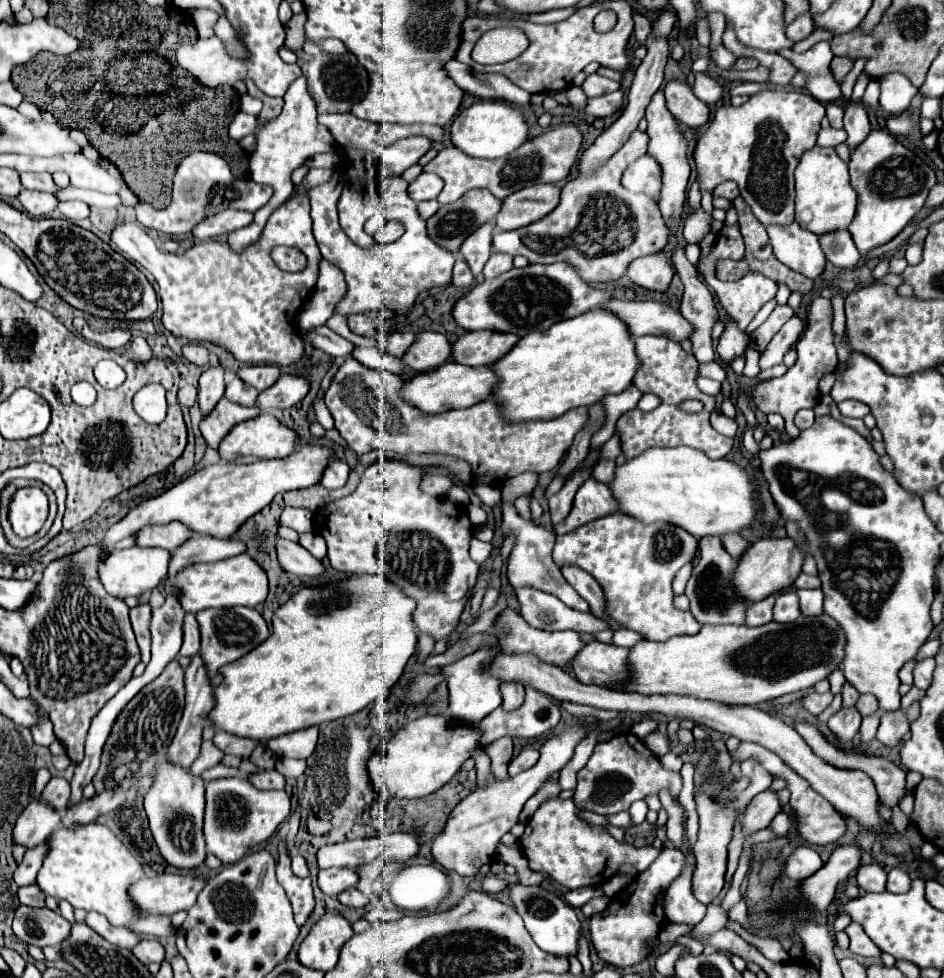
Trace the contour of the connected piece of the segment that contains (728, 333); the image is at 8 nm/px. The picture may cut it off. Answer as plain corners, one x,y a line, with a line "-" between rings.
731,319
731,321
725,325
725,329
723,329
721,337
719,337
717,353
719,353
719,357
721,357
723,361
729,363
733,357
743,355
745,349
747,349
747,345
749,345
747,335
741,333
739,327
737,327
737,323
735,323
735,319

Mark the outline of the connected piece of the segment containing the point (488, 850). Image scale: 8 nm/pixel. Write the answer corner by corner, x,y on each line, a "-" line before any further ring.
571,727
565,733
553,735
545,741
541,747
541,759
535,767
507,779
491,779
485,785
477,785
471,795
467,795
449,815
443,831
431,845
433,861
447,871
457,871
459,875
475,875
477,869
485,863
493,861
493,855
497,853
499,839
519,821
519,813
525,805
525,801
537,793
537,789
543,785
543,781
555,773
561,771
567,761
573,757
573,749
583,739
585,727

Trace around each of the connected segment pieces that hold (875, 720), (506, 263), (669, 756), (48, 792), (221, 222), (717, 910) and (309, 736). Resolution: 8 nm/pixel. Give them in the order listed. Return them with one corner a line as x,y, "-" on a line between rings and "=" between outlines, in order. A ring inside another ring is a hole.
879,711
863,717
863,723
861,723
861,741
863,743
867,743
867,741
871,741
875,737
877,727
879,727
879,719
881,719
=
493,251
493,253
491,253
491,257
489,257
489,261
485,263
485,269
483,269
485,279
497,277
497,275
501,275
501,273
509,271
509,269
513,267
513,265
511,265
511,261
513,261
513,257
511,257
511,255
501,255
501,253
=
665,753
663,757
661,757
661,765
663,767
667,767
669,771
681,771
681,767
683,767
683,761
679,759
679,755
675,755
675,753
=
53,777
45,785
45,789
41,791
39,799
45,801
47,805
55,807
55,811
63,813
67,809
67,805
69,805
69,783
65,779
61,779
61,777
=
223,211
215,217
209,217
205,219
203,223
199,223
195,229
193,229
193,235
195,239
199,241
207,241
207,239
215,239
215,237
223,237
235,229
241,229
241,227
247,227
249,223
253,221
253,213
247,213
247,211
=
709,903
709,905
707,905
707,915
705,915
705,919
701,921
701,927
695,927
695,933
697,933
699,937
709,935
709,933
715,933
715,931
723,929
725,921
727,921
727,913
723,911
723,907
717,905
717,903
=
307,727
303,731
295,731
291,735
283,735
279,739
271,739
267,747
277,757
295,757
295,759
307,759
317,743
317,727

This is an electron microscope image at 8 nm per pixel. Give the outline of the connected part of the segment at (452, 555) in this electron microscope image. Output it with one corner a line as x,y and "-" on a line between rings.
379,461
369,465
351,495
329,503
315,513
315,531
327,541
327,557
333,569
345,573
383,575
387,581
395,581
395,587
417,601
417,607
413,611
417,629
433,635
435,641
439,641
457,627
459,615
465,607
465,601
461,599
467,599
467,593
475,586
479,565
469,557
469,539
473,525
465,509
449,501
447,497
431,497
421,493
421,477
423,471
419,467
401,461

